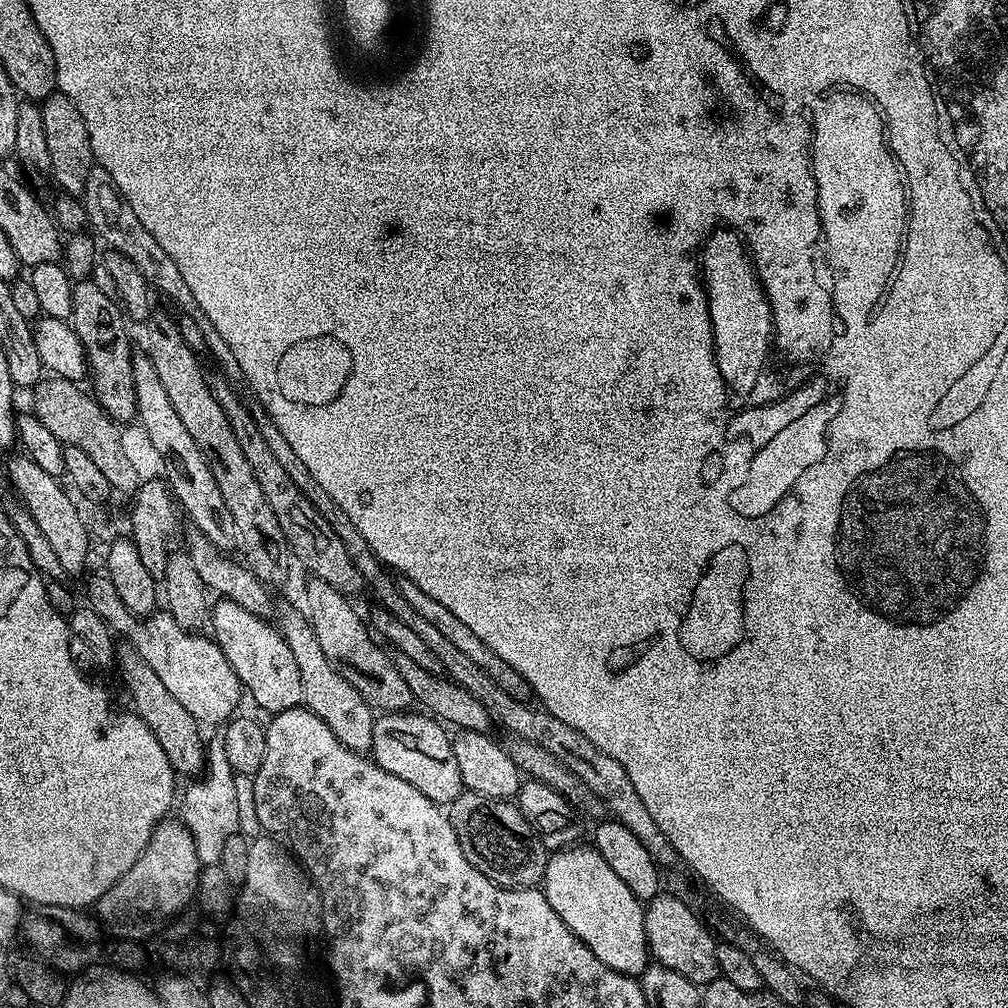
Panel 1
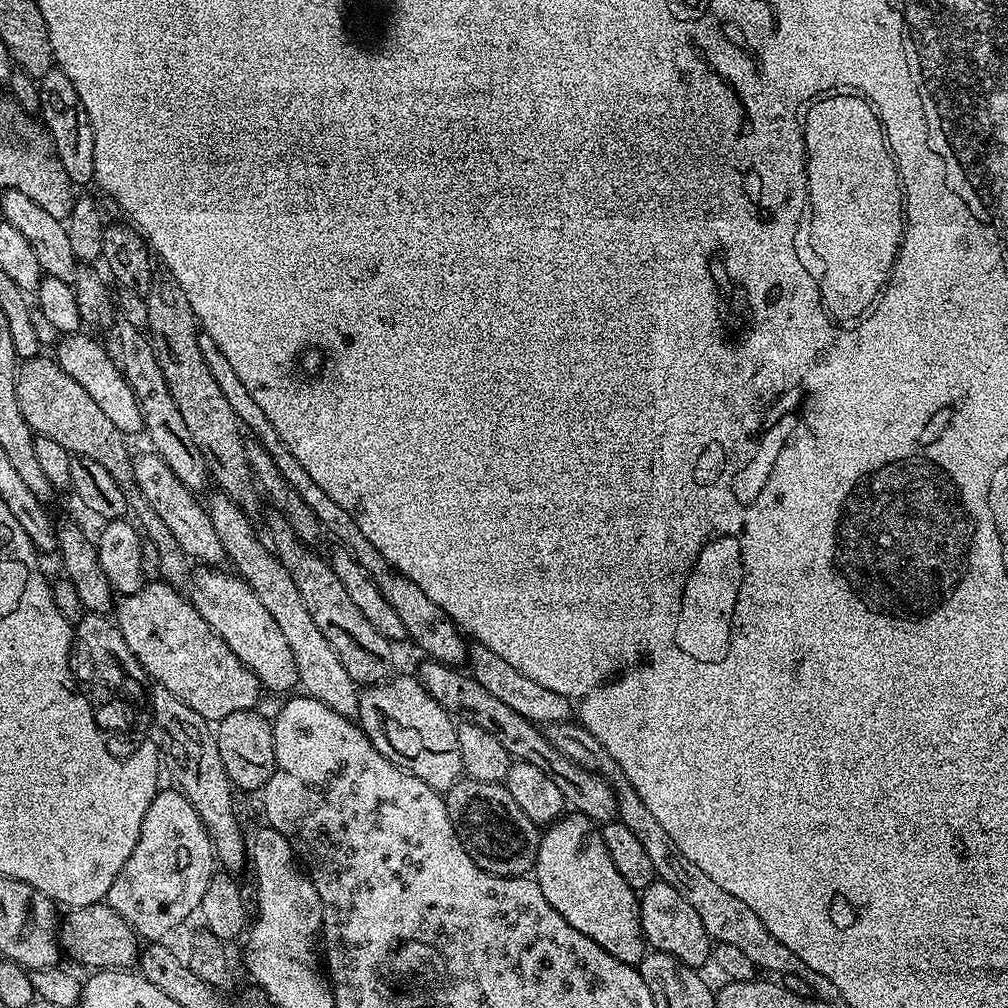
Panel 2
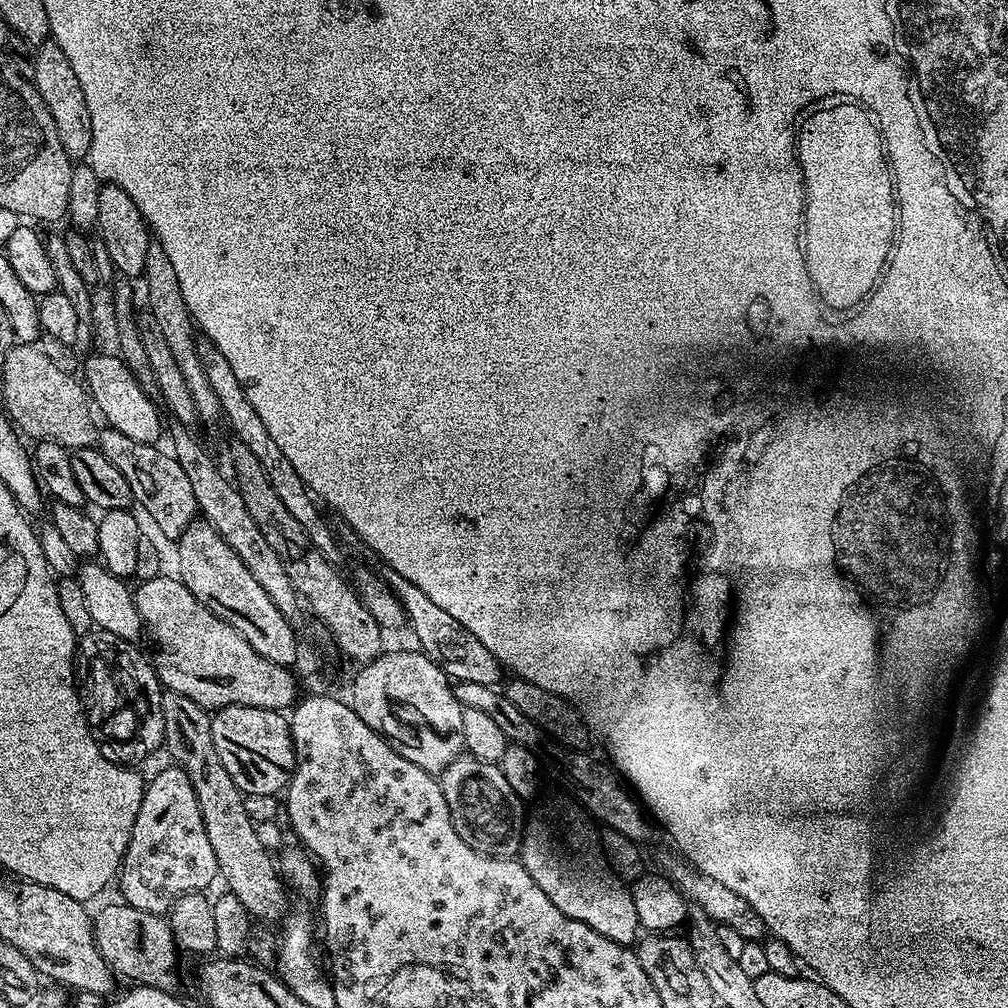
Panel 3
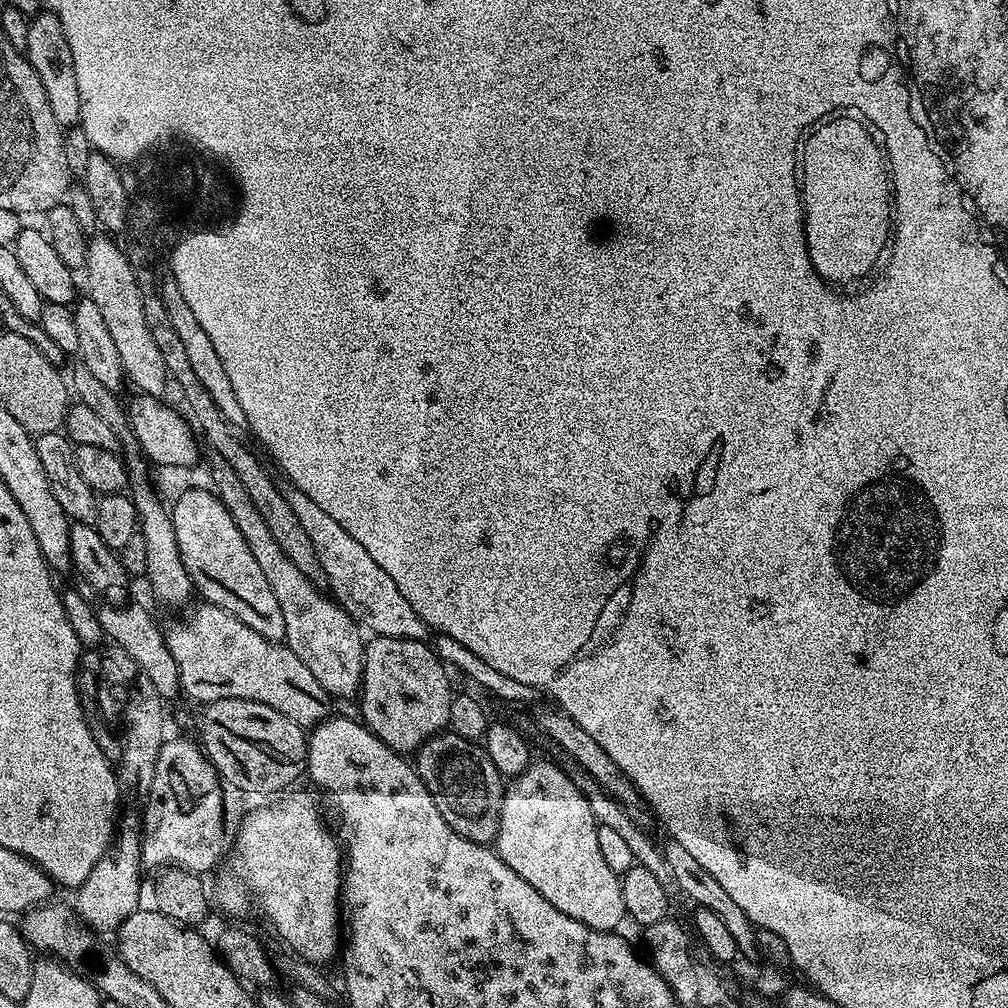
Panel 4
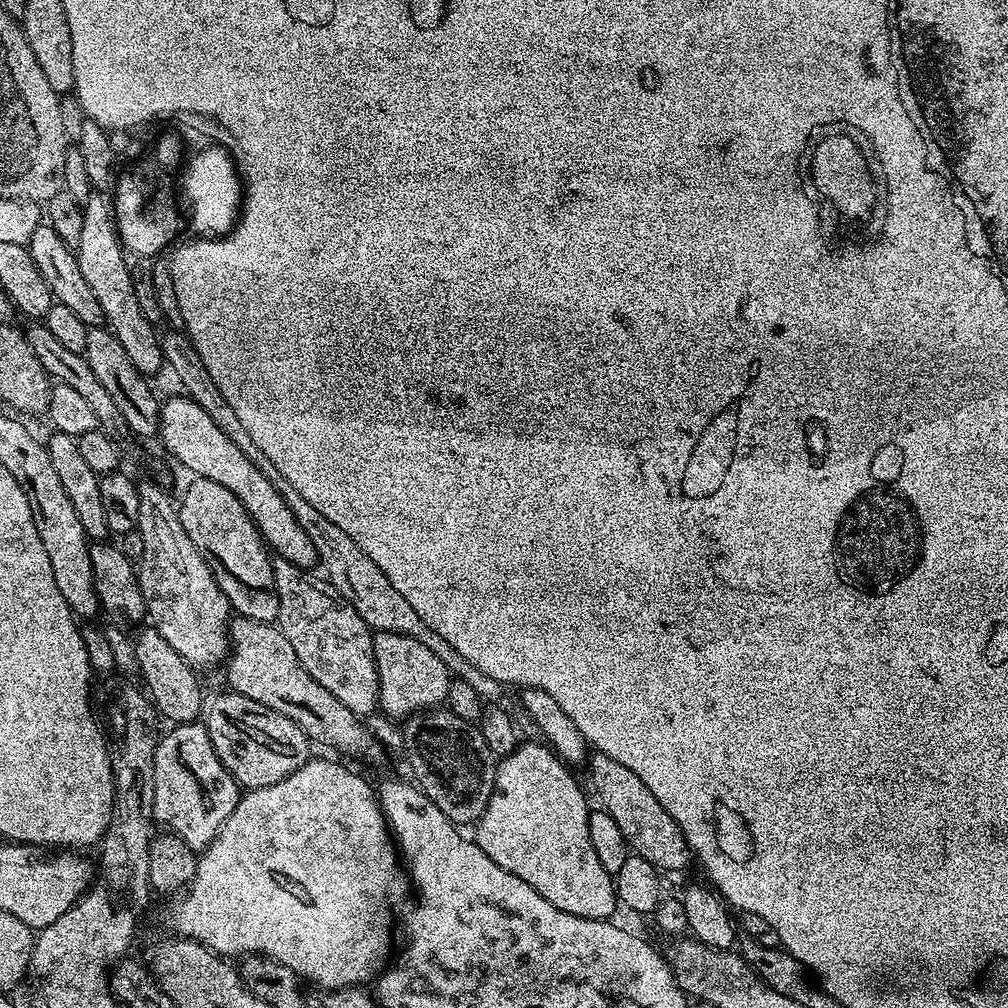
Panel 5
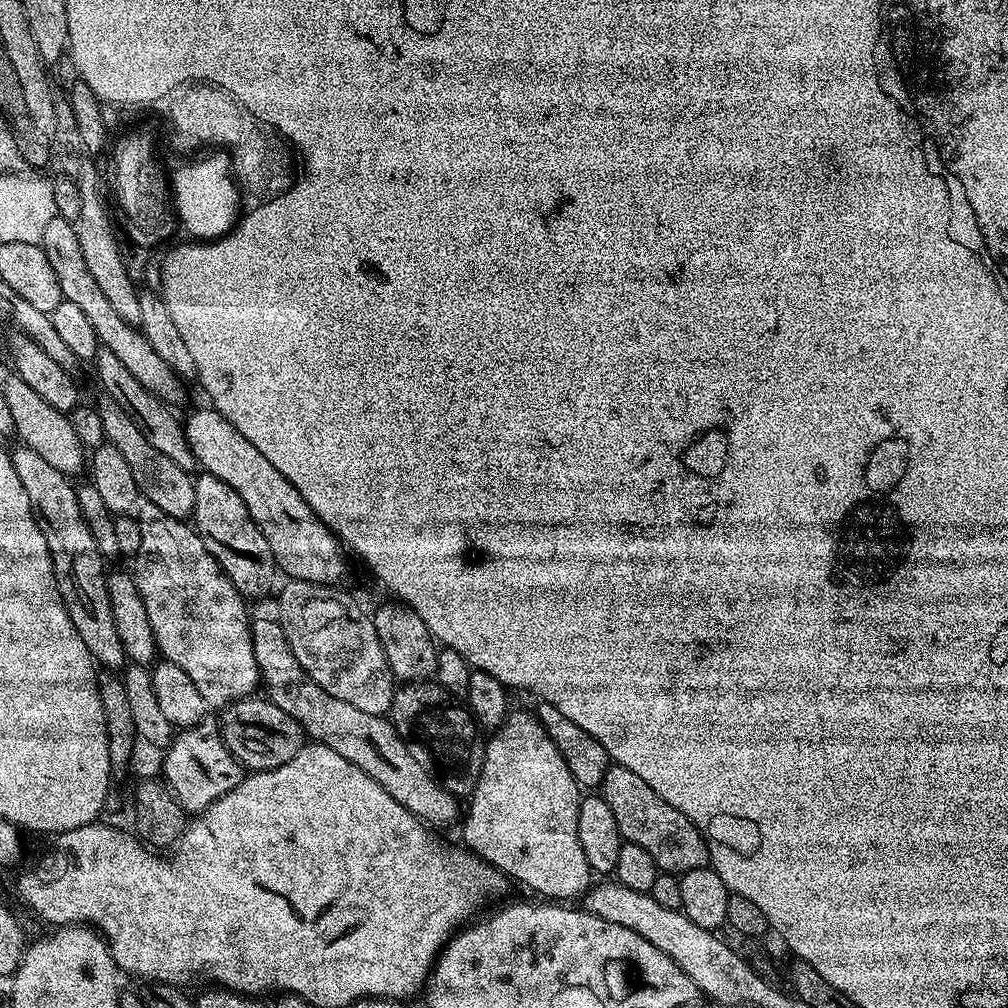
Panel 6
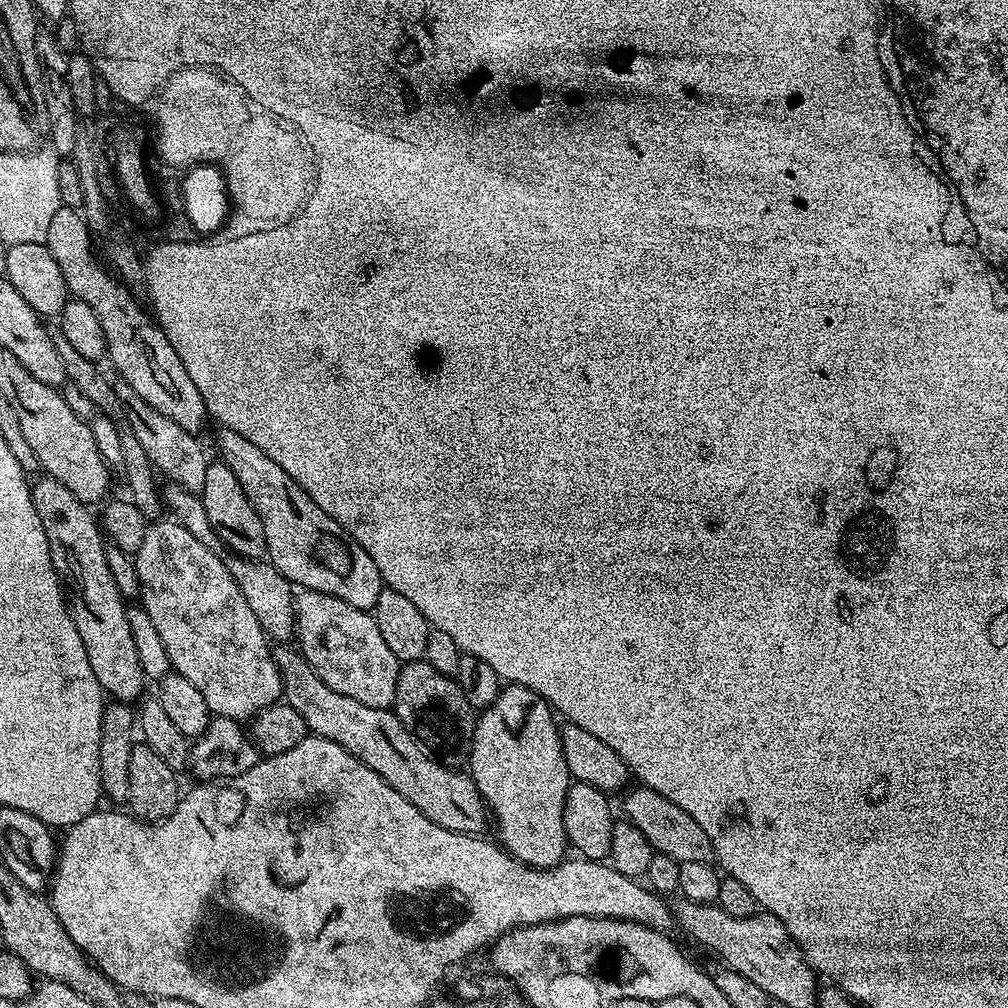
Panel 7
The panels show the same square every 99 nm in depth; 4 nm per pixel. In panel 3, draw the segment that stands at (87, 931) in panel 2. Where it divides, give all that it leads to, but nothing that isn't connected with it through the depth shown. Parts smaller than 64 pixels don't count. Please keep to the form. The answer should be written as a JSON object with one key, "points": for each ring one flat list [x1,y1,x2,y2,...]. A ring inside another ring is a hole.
{"points":[[117,902,108,904,100,913,95,913,92,933,96,936,96,945,102,954,102,958,112,968,117,977,125,976,140,986,149,988,175,989,176,984,176,938,172,934,172,928,163,915,155,916,146,910,138,910,134,906]]}

